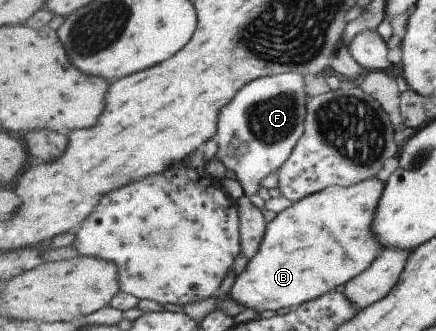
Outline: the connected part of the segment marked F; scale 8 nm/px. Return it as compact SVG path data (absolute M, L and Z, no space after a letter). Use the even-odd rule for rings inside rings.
M296 72L276 74L260 78L258 82L250 82L250 86L246 86L246 90L240 90L238 98L234 98L234 102L230 102L226 110L222 110L222 118L218 120L217 151L209 160L216 158L226 169L232 170L248 197L256 196L262 182L290 160L294 148L304 136L308 98L310 96L306 92L305 78Z

